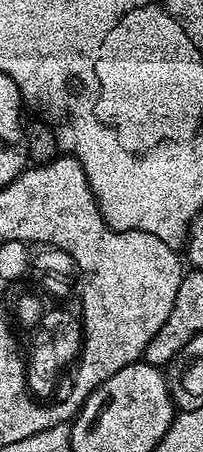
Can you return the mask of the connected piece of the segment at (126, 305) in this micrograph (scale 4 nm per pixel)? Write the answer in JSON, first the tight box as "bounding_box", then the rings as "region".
{"bounding_box":[24,156,186,383],"region":[[[58,156],[43,165],[46,167],[46,198],[34,208],[24,226],[24,238],[51,238],[51,242],[60,242],[60,246],[68,246],[68,254],[80,258],[85,275],[96,274],[96,286],[84,284],[79,287],[82,292],[79,309],[84,310],[87,317],[87,339],[96,340],[92,370],[96,373],[95,381],[101,383],[114,376],[114,372],[121,370],[126,363],[141,361],[156,334],[156,327],[163,324],[166,316],[170,316],[170,308],[174,308],[174,296],[178,296],[178,284],[184,279],[186,270],[180,267],[180,258],[176,255],[179,253],[160,238],[150,238],[137,230],[111,230],[104,223],[96,200],[64,202],[64,178],[68,178],[70,156]]]}

